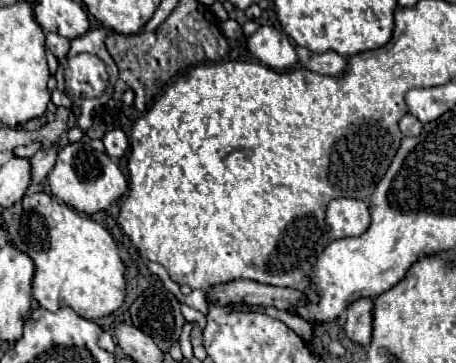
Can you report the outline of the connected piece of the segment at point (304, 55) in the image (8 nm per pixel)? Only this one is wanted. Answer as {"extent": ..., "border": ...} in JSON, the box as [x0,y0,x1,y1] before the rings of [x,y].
{"extent":[297,47,347,75],"border":[[[297,47],[297,55],[303,67],[307,67],[309,71],[315,71],[319,75],[341,75],[341,71],[345,71],[345,63],[347,59],[337,55],[335,51],[327,51],[327,53],[313,53],[305,47]]]}

